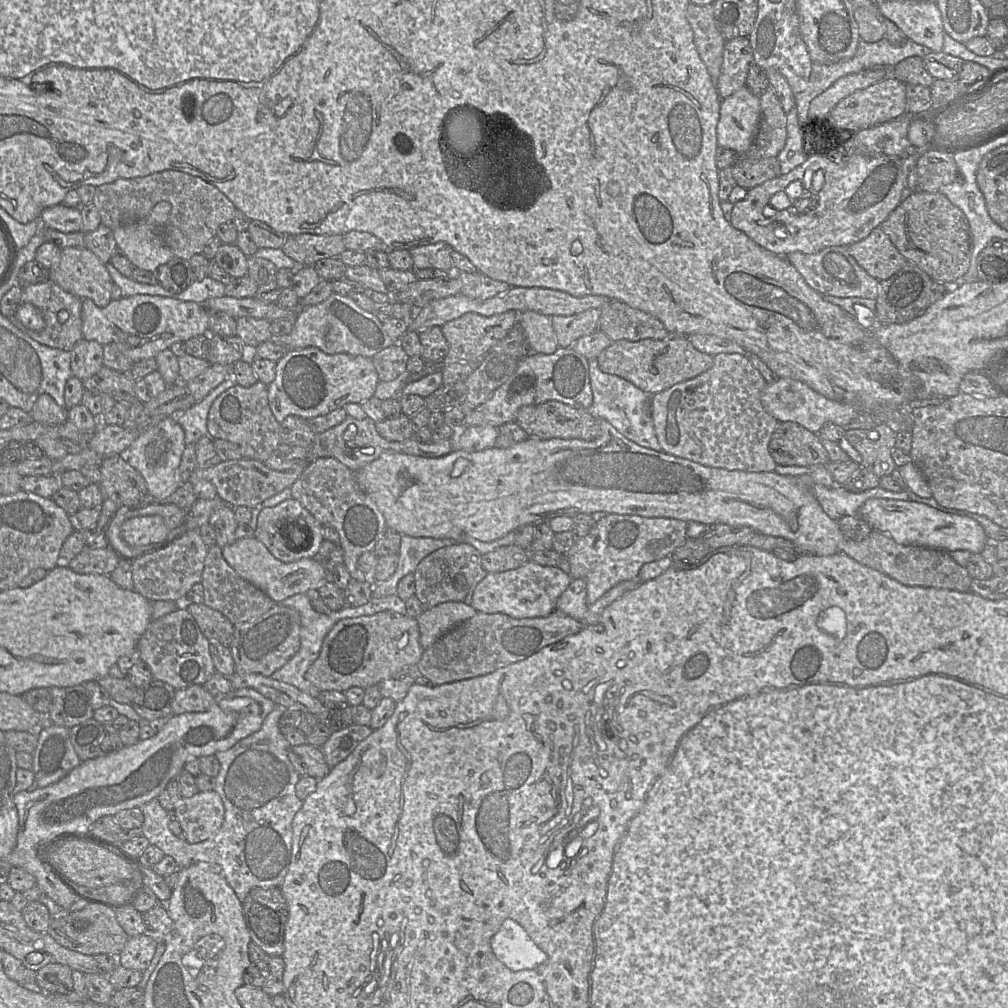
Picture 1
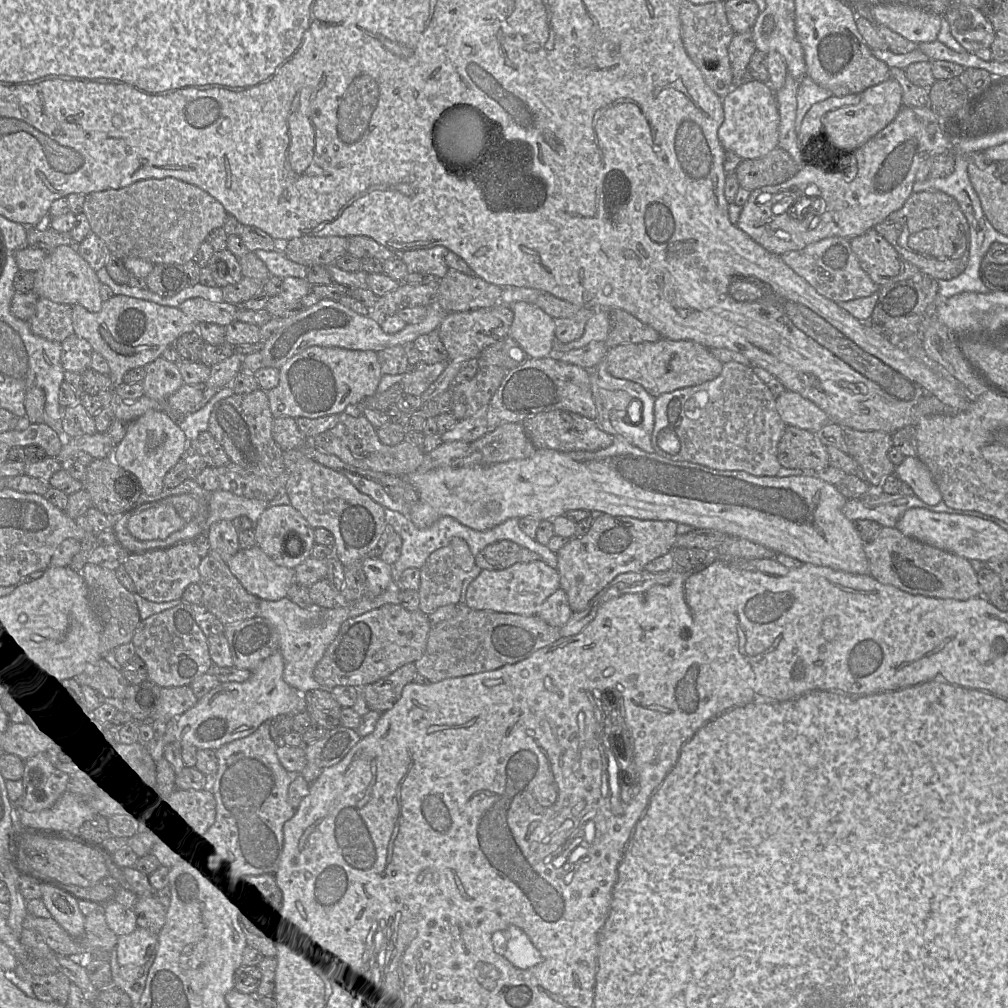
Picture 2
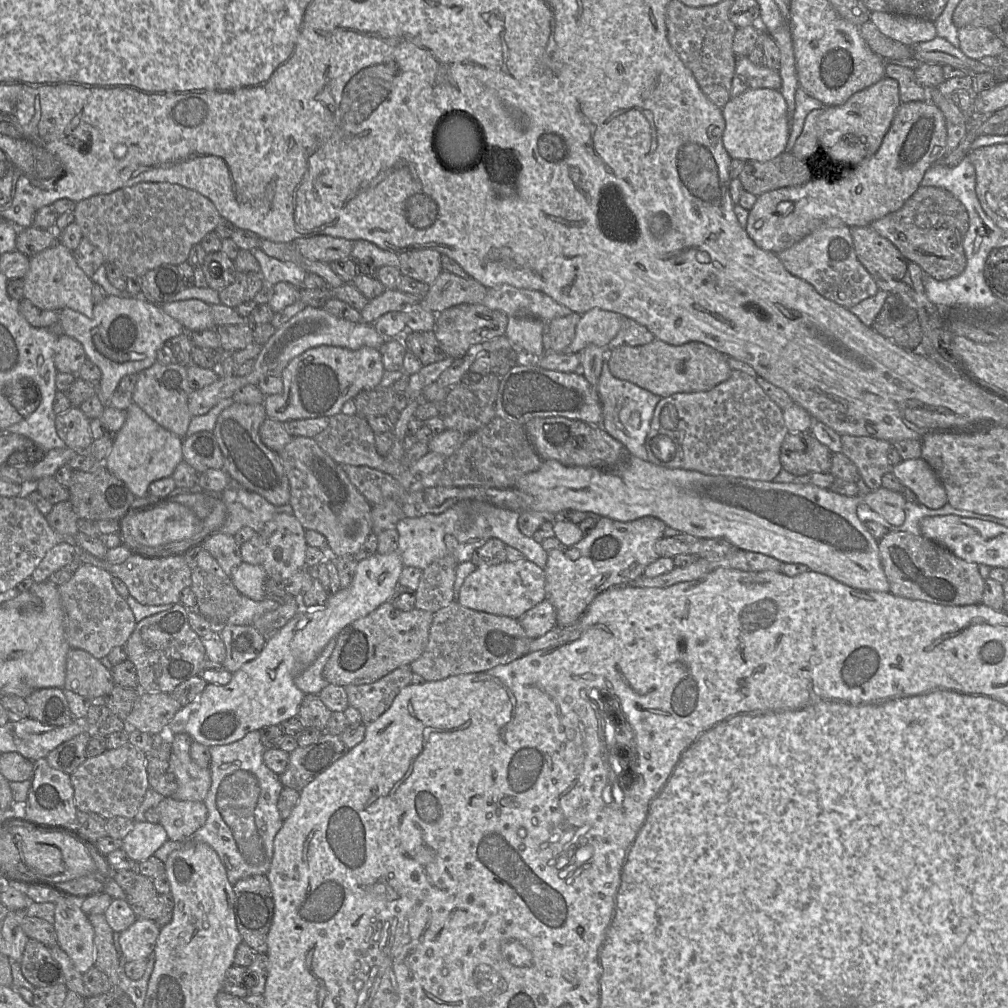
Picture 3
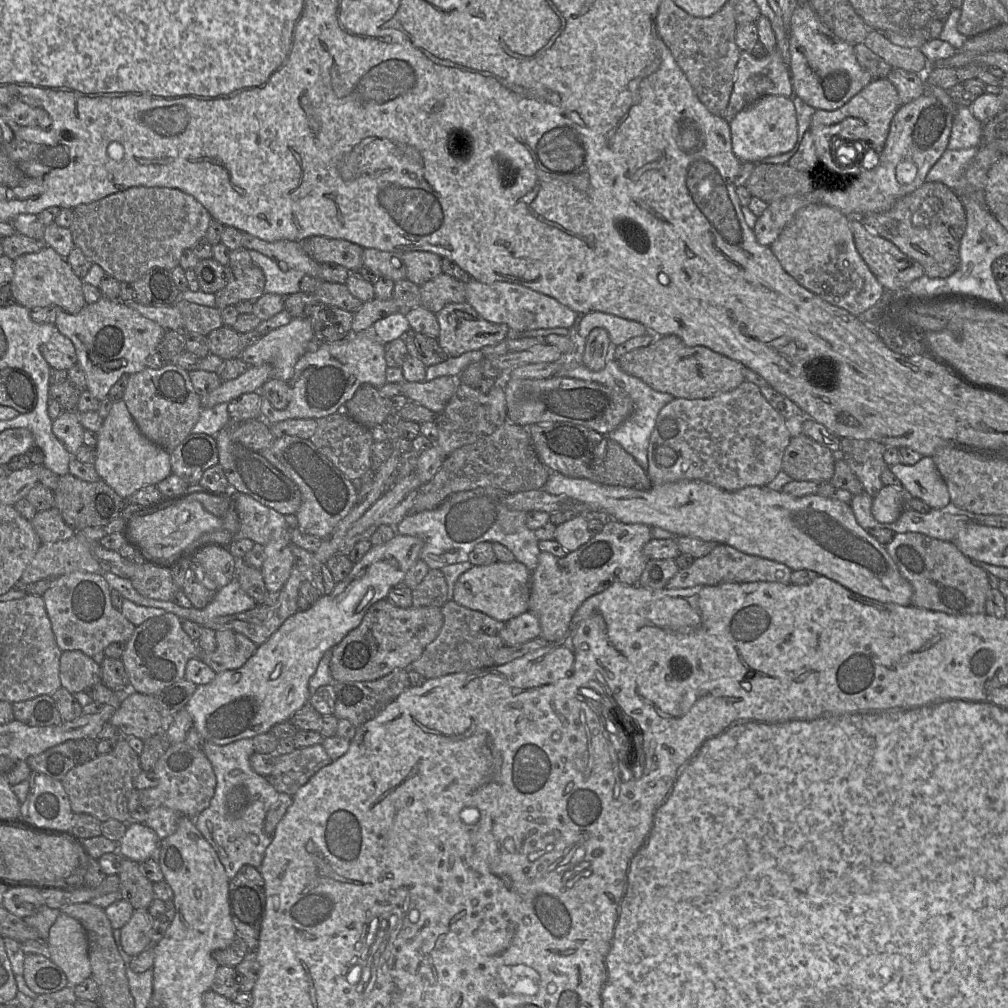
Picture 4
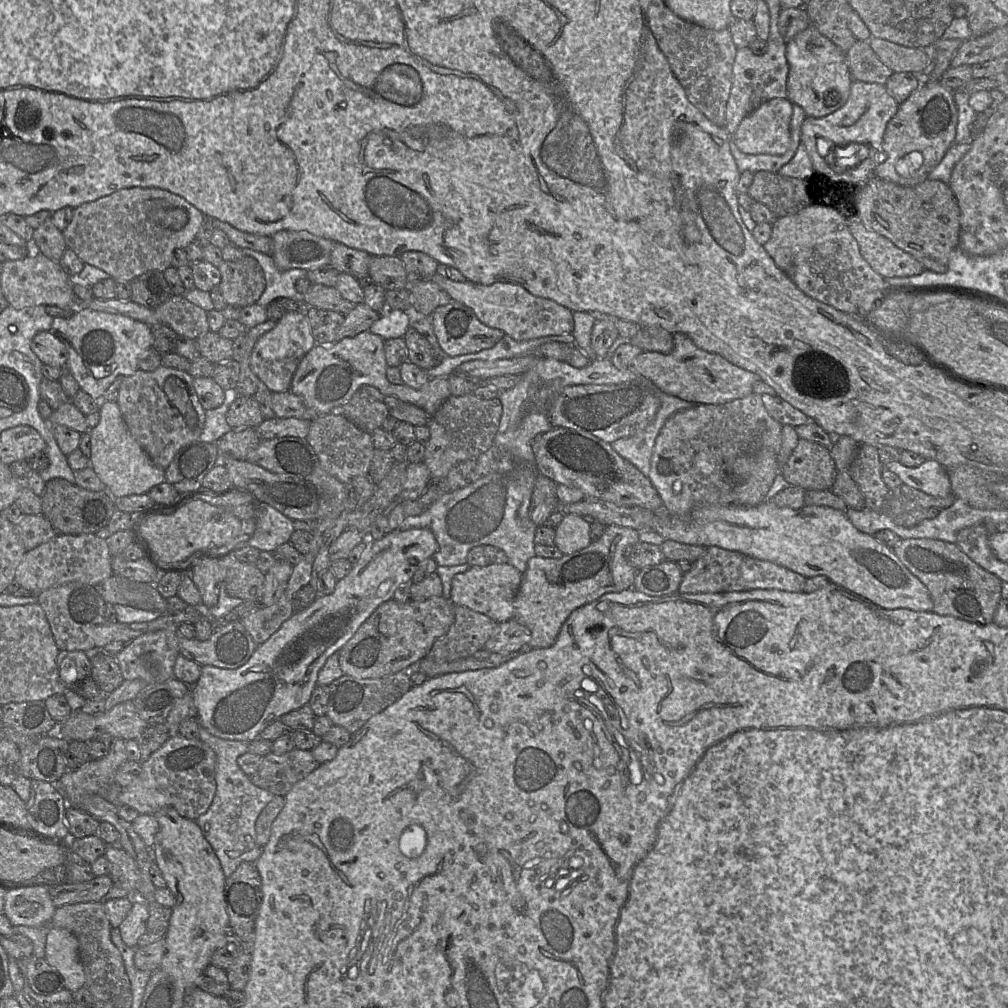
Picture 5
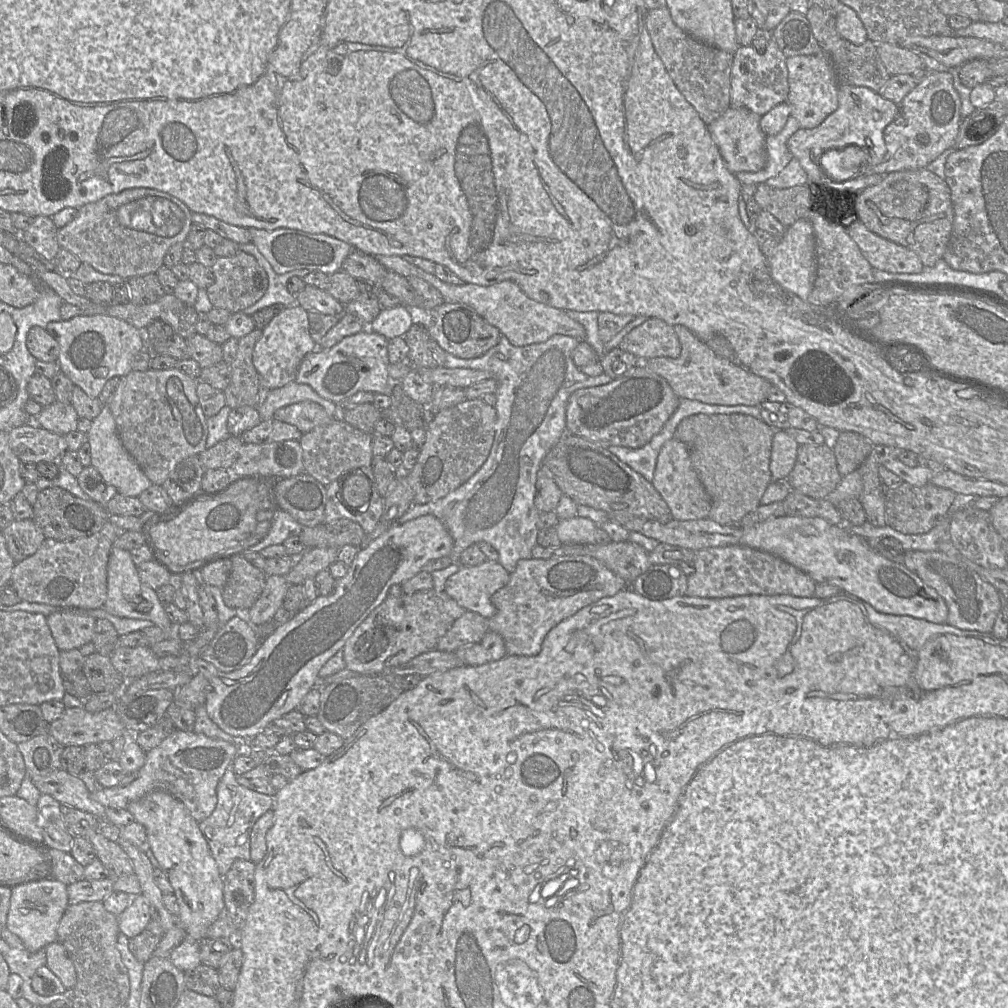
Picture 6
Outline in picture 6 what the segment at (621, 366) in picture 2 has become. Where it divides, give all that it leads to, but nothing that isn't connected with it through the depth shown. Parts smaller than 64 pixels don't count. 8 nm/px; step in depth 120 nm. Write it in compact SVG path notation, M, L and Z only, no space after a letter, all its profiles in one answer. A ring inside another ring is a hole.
M675 325L674 331L681 344L678 358L655 357L642 361L649 371L663 377L679 399L698 400L707 404L759 406L767 400L772 384L750 372L740 364L720 357L683 325Z

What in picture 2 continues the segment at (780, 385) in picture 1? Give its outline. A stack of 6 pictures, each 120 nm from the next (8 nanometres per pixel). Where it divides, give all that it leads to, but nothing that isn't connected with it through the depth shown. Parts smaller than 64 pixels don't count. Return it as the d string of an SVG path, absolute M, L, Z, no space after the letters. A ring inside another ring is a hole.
M785 390L775 398L776 409L786 425L817 432L829 422L828 415L797 392Z

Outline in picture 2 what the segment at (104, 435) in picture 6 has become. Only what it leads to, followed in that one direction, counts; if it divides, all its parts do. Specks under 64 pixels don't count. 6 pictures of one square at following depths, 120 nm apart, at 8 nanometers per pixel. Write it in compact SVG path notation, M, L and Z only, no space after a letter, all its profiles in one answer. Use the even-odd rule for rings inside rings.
M148 410L129 423L124 438L115 445L112 458L137 478L145 494L154 496L162 492L164 476L183 457L188 445L185 433L172 414Z

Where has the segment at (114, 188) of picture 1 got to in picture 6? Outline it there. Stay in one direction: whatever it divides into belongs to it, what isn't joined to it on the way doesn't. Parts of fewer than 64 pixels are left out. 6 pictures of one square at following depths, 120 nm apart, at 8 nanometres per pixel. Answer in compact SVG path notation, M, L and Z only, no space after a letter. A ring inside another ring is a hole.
M130 188L80 207L75 218L58 229L57 241L82 263L128 280L156 273L169 248L186 242L192 223L192 211L174 196L152 188Z

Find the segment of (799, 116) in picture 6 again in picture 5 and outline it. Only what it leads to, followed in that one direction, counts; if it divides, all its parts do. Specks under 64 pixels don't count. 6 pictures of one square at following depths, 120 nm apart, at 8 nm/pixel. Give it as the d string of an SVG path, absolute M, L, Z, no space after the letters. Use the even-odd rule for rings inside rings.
M810 25L787 42L789 65L787 99L799 105L807 117L821 118L840 109L848 100L852 85L845 52Z

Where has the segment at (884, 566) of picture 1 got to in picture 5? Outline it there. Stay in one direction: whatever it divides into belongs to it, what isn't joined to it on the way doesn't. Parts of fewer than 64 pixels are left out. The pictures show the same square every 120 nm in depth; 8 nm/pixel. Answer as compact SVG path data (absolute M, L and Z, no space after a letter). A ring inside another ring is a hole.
M931 538L901 539L893 547L893 552L927 587L933 602L932 612L980 625L993 622L1002 599L1002 580L972 561L956 543Z

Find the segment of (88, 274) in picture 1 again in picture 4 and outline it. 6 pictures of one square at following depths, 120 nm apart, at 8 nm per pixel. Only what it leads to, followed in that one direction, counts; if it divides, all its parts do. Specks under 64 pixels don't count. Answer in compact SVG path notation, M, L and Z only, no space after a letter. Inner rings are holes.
M45 246L39 252L24 254L13 262L14 274L10 286L16 304L29 310L56 305L70 314L78 314L85 307L82 279L51 247Z

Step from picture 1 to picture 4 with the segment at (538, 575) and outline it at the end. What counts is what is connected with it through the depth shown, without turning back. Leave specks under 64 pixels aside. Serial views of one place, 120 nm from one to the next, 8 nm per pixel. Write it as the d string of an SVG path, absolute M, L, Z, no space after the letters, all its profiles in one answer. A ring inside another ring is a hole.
M497 560L489 565L472 565L457 579L453 590L453 600L459 605L483 612L505 623L528 611L531 574L532 572L523 563L516 560L513 562Z

